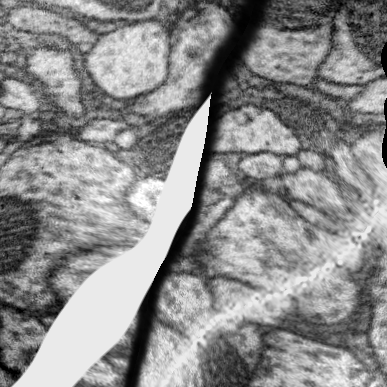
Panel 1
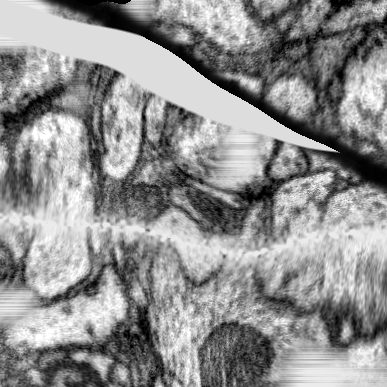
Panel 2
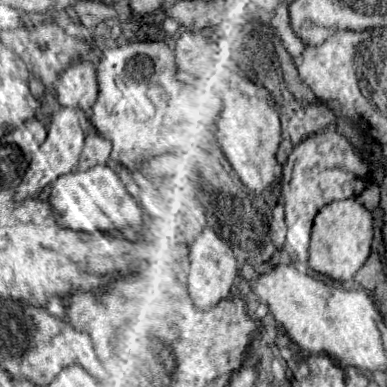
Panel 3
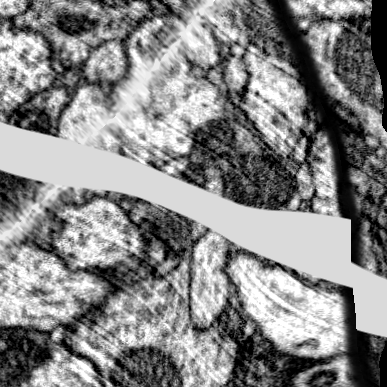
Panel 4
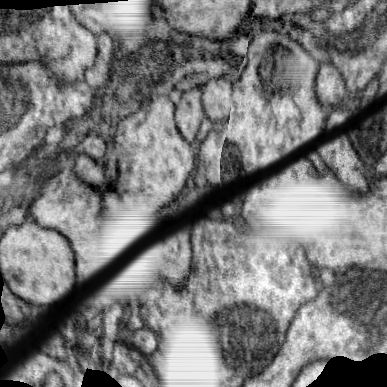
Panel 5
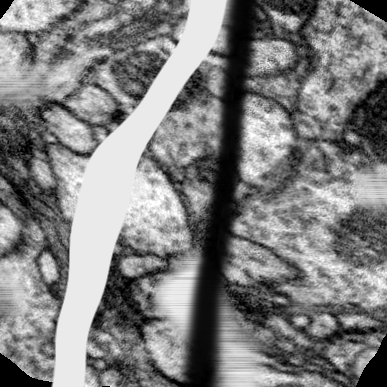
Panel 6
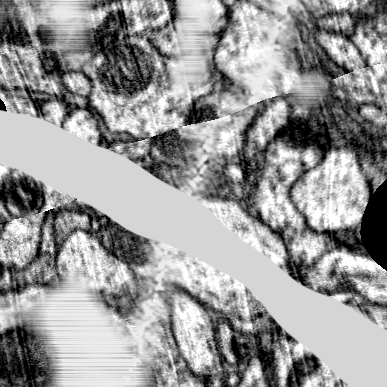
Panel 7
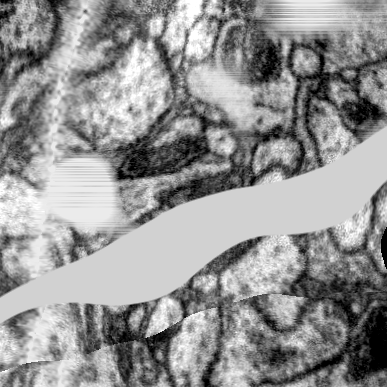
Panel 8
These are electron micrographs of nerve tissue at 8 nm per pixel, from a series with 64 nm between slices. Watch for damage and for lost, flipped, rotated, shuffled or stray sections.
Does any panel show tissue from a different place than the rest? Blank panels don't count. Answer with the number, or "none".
none

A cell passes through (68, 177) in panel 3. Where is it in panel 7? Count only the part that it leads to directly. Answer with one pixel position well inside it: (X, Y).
(81, 260)

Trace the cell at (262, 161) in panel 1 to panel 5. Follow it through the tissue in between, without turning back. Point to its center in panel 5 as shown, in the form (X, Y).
(189, 117)

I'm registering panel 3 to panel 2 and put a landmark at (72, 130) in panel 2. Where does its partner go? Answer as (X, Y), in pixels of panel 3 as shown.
(314, 143)

